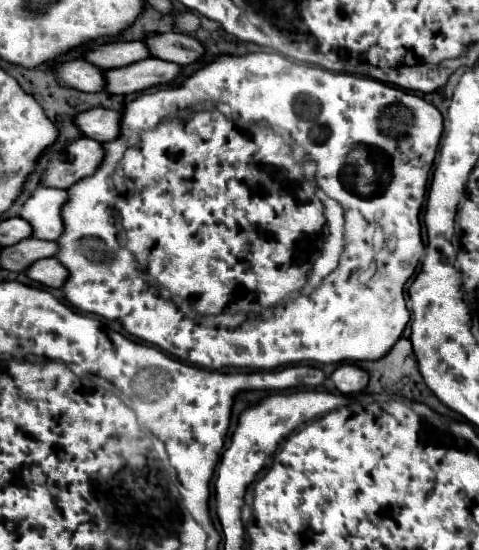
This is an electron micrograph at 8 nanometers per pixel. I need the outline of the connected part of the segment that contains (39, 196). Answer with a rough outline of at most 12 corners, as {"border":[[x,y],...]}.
{"border":[[38,188],[18,212],[34,236],[62,236],[66,190]]}

